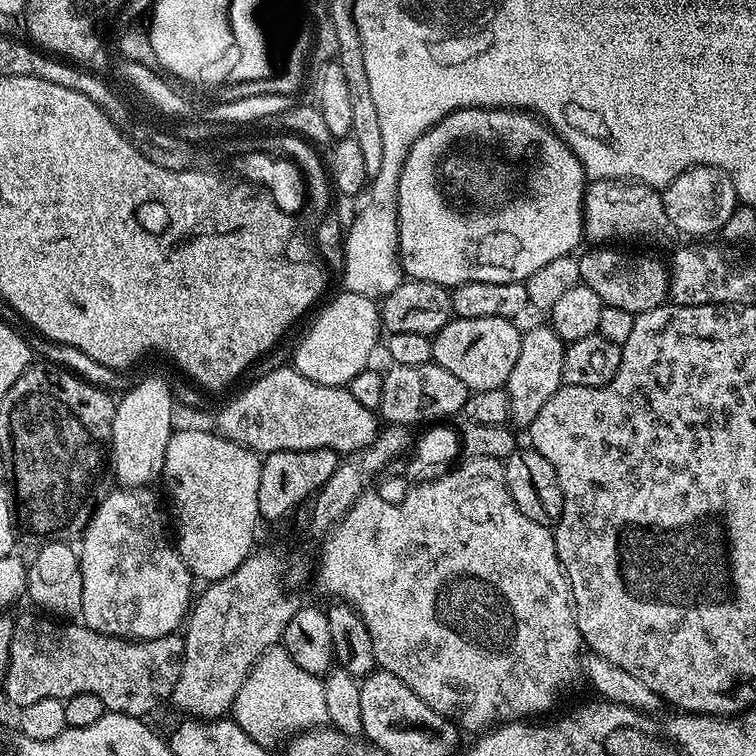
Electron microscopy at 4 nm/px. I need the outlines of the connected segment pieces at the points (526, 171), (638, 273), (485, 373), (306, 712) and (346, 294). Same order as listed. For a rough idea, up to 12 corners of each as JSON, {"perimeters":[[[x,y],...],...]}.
{"perimeters":[[[522,110],[423,132],[400,266],[524,282],[582,241],[582,169]],[[616,246],[579,257],[580,283],[633,314],[668,300],[665,265]],[[449,319],[432,359],[473,392],[507,385],[521,329]],[[283,646],[260,655],[232,704],[275,749],[329,723],[325,681]],[[347,290],[294,352],[318,385],[349,385],[382,334],[377,301]]]}

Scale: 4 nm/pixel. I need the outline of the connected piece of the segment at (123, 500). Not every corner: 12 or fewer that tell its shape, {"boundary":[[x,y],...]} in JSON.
{"boundary":[[152,490],[97,503],[78,544],[80,616],[171,636],[194,577]]}

